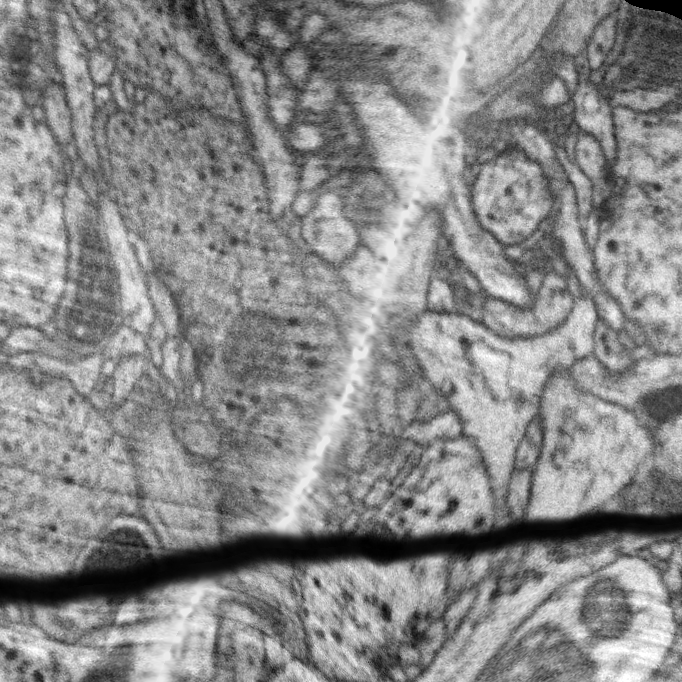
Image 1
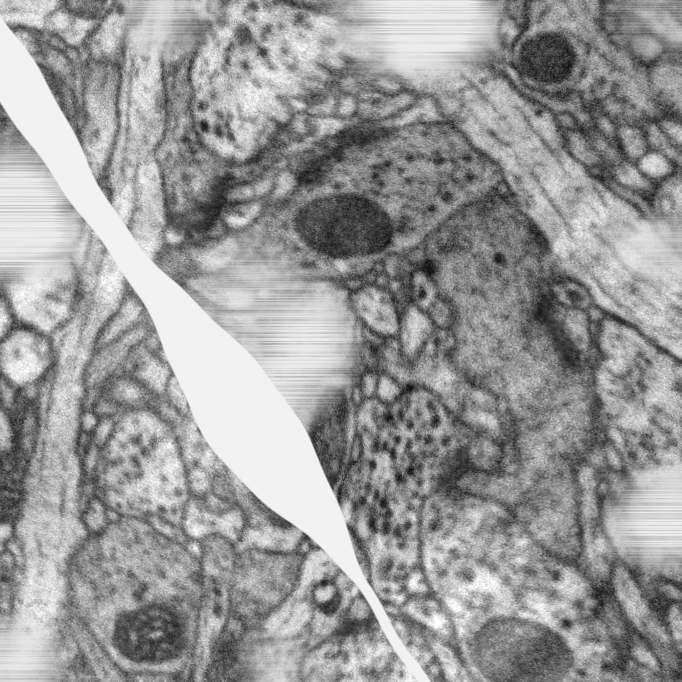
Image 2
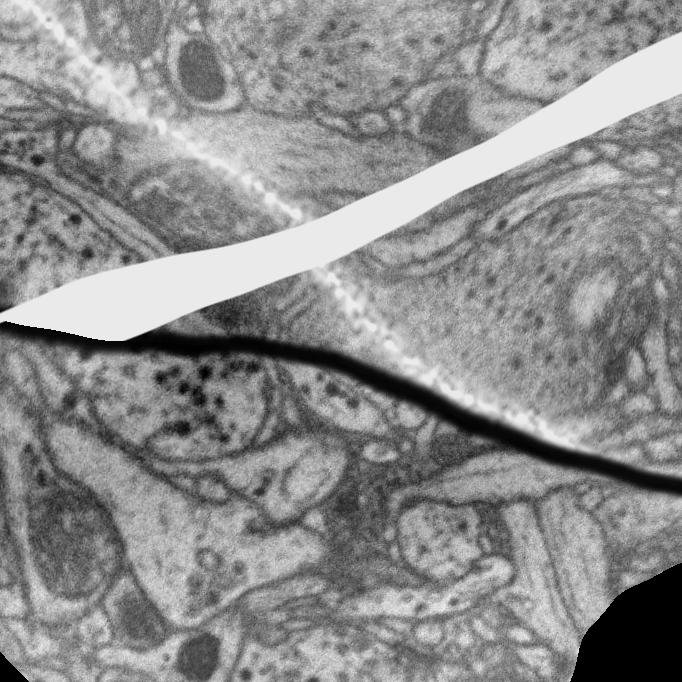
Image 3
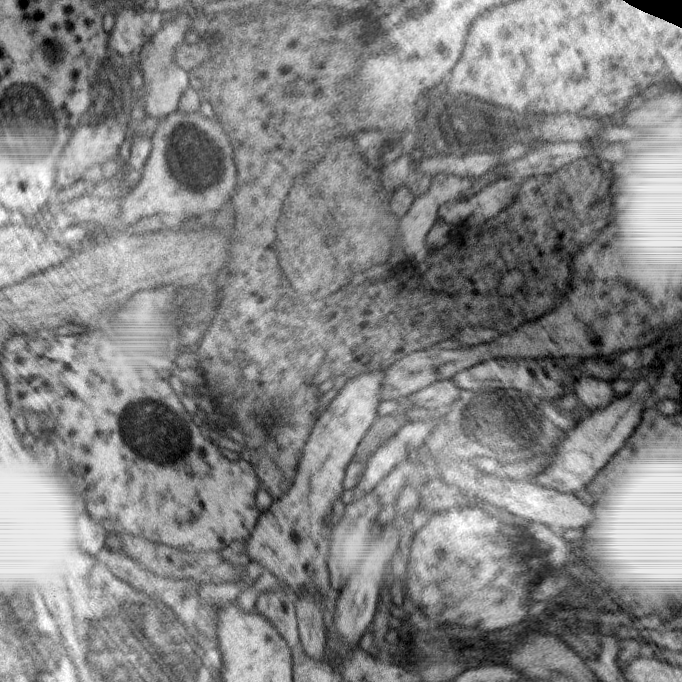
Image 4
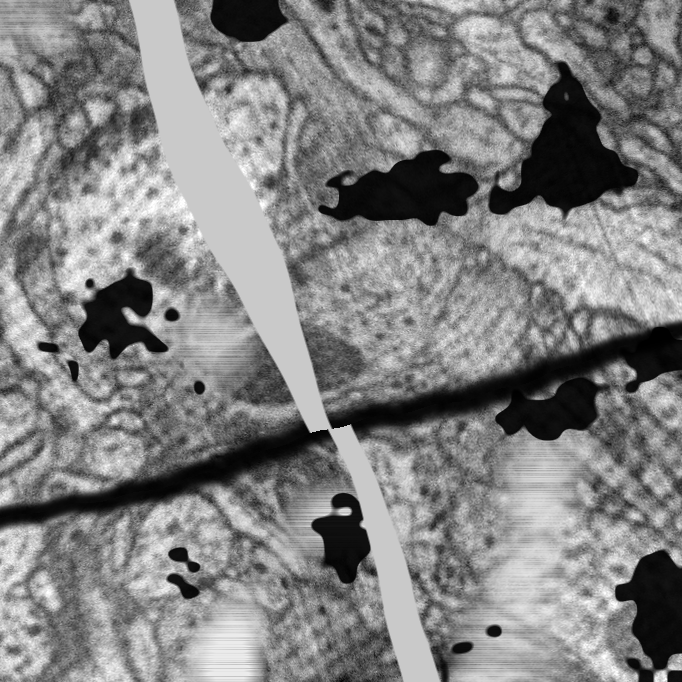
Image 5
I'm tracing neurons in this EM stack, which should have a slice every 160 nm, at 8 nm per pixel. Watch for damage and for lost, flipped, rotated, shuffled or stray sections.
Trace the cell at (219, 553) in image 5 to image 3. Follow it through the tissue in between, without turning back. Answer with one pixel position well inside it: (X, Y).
(437, 540)

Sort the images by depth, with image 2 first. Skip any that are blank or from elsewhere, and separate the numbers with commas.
2, 5, 4, 1, 3

